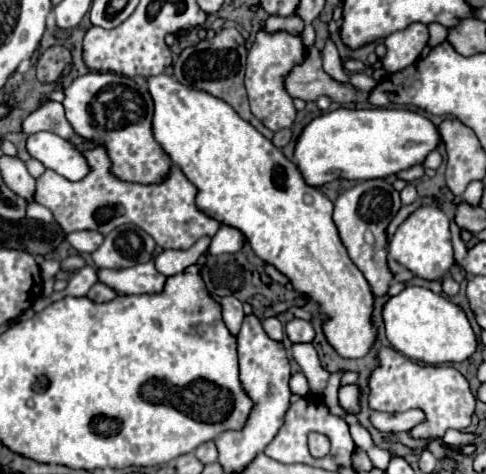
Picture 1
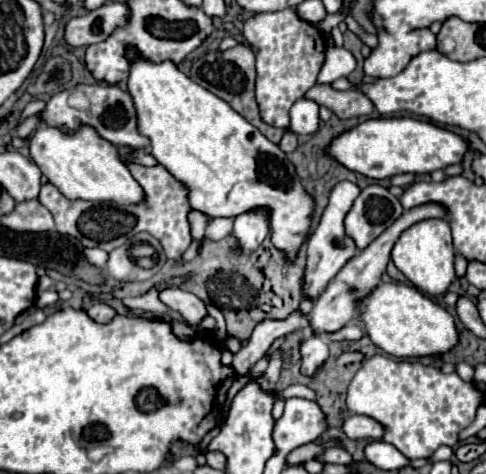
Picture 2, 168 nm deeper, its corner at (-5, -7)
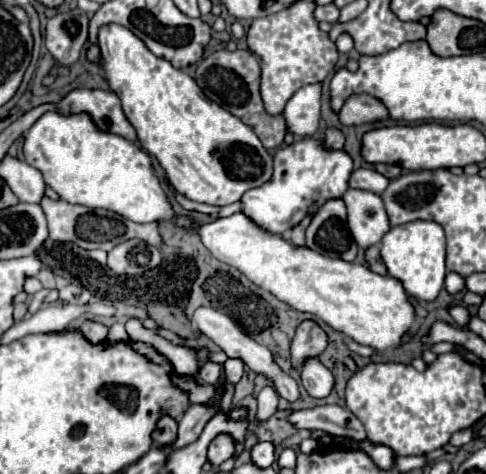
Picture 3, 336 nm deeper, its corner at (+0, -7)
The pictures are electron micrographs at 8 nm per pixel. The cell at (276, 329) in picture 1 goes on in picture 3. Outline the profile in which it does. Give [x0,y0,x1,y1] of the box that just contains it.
[257,385,279,423]

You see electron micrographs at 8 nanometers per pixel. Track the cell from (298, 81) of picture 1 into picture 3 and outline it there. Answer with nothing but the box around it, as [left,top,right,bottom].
[339,93,387,125]

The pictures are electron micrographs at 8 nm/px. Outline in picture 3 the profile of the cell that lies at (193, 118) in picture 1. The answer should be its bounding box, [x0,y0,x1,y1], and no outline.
[99,23,273,207]

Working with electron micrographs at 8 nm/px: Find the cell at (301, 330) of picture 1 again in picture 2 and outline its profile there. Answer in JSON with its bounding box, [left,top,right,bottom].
[300,335,328,377]

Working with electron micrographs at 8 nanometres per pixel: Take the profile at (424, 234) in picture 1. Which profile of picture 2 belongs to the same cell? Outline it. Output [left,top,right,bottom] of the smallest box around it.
[392,219,456,297]

